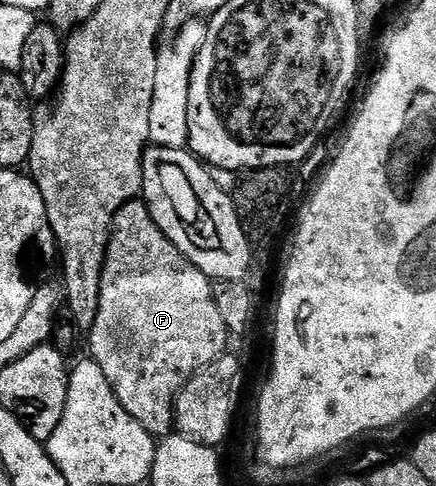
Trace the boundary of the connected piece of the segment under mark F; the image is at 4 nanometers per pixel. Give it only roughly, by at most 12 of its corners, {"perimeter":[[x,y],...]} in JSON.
{"perimeter":[[143,199],[112,223],[87,331],[122,410],[173,435],[229,351],[213,281]]}

